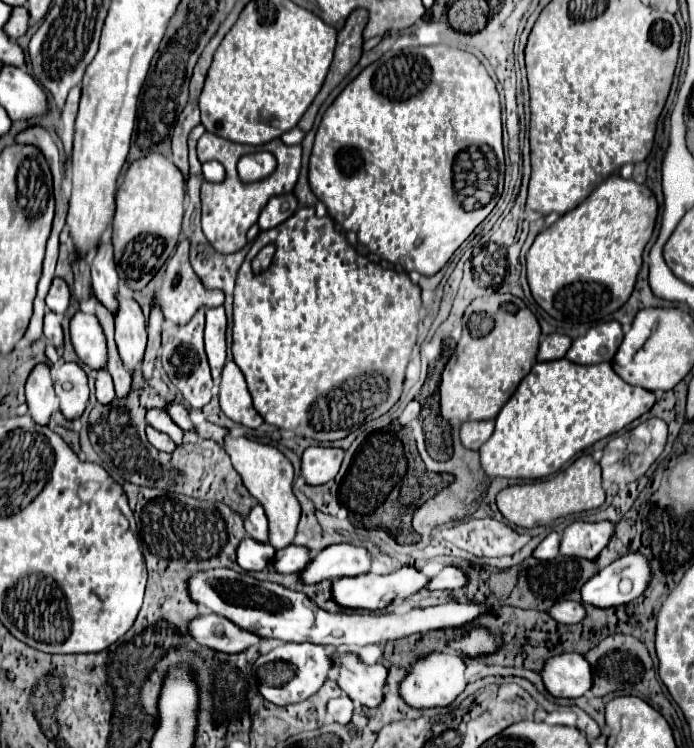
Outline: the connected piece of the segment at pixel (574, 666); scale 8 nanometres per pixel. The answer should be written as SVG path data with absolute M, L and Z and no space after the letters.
M560 654L550 658L540 676L554 698L580 698L594 684L592 668L580 654Z

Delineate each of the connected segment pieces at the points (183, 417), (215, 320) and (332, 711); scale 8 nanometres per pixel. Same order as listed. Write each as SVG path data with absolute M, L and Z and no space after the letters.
M172 402L166 410L168 410L168 414L172 416L172 420L174 420L182 430L194 430L194 426L192 426L192 422L190 422L190 418L188 418L188 410L186 410L182 404Z
M222 306L206 310L204 342L206 342L206 354L212 368L214 384L218 384L226 362L226 312Z
M340 696L340 698L334 698L328 702L326 706L328 714L332 716L334 722L338 724L348 724L350 718L352 718L352 700L348 696Z

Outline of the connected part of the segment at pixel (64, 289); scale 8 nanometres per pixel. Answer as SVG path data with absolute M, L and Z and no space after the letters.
M54 278L52 286L50 286L50 292L46 296L46 306L50 312L56 312L56 314L64 314L66 308L68 308L68 300L70 300L70 292L68 292L68 286L62 278Z

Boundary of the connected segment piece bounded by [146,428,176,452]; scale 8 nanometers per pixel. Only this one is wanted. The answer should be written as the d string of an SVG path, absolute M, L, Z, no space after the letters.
M148 428L148 440L150 440L150 444L154 446L154 448L158 448L158 450L162 450L162 452L174 452L174 442L170 442L170 438L166 436L166 434L162 434L162 432L156 432L154 428Z

